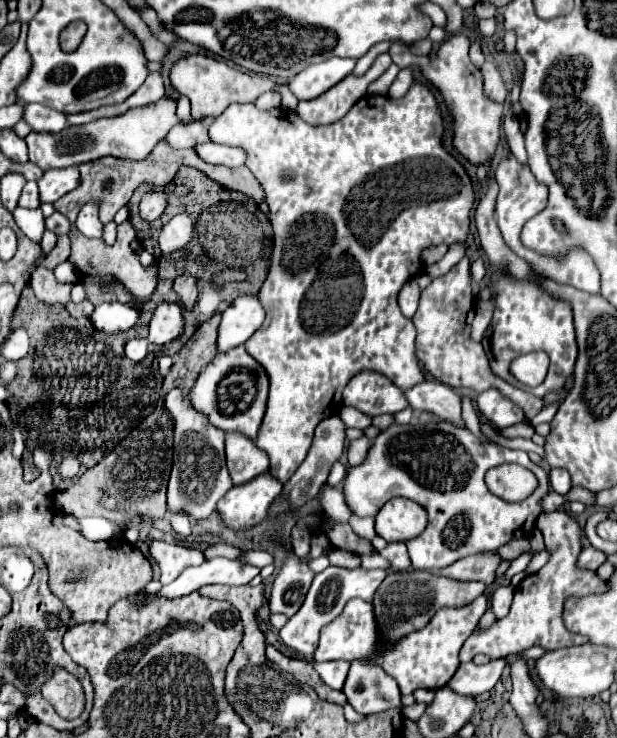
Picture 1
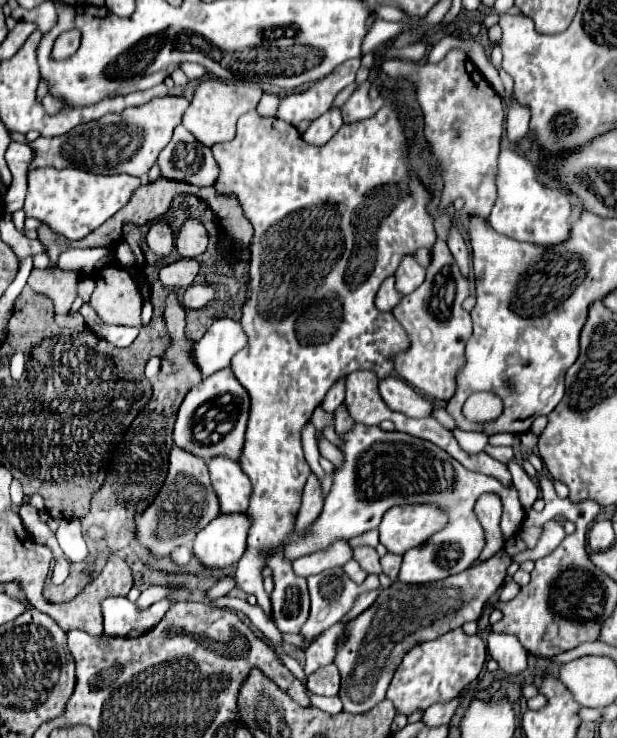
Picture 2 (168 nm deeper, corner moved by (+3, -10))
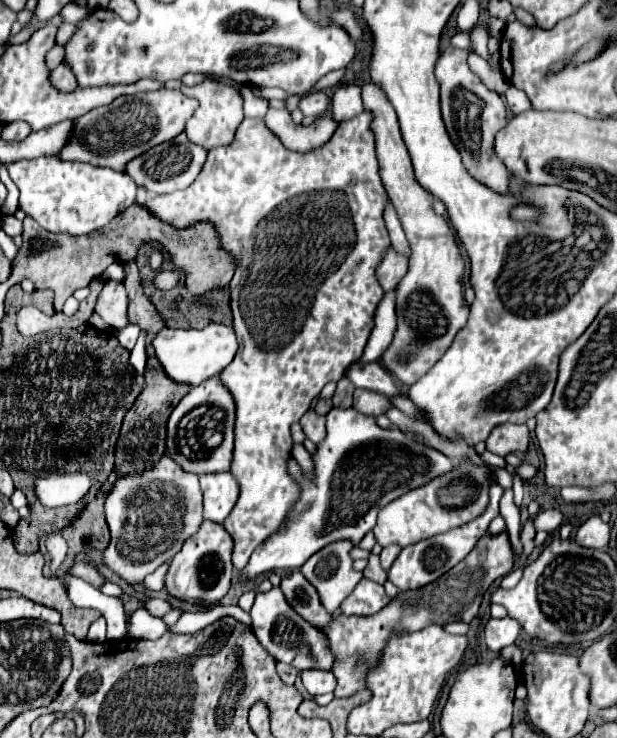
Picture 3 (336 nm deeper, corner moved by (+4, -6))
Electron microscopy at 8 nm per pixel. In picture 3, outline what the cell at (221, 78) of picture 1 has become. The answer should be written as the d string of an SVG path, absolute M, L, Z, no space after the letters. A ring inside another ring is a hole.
M203 81L199 85L192 87L182 85L180 88L187 97L195 97L199 101L199 109L193 113L193 117L189 119L185 133L189 137L191 143L201 145L203 149L215 149L221 145L229 145L235 137L235 131L243 119L243 99L241 95L223 83L217 81Z

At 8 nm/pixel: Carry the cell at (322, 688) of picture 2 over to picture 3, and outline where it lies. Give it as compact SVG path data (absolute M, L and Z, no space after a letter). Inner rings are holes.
M301 671L301 679L303 679L303 687L307 689L307 693L311 697L315 695L323 695L323 693L331 693L335 689L335 675L331 671Z

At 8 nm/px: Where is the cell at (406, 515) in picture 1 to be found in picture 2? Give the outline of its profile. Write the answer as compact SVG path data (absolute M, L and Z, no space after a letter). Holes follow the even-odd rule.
M398 505L392 507L380 523L380 543L390 551L390 553L400 553L404 555L408 549L422 545L434 531L444 527L446 517L434 507L434 505Z

